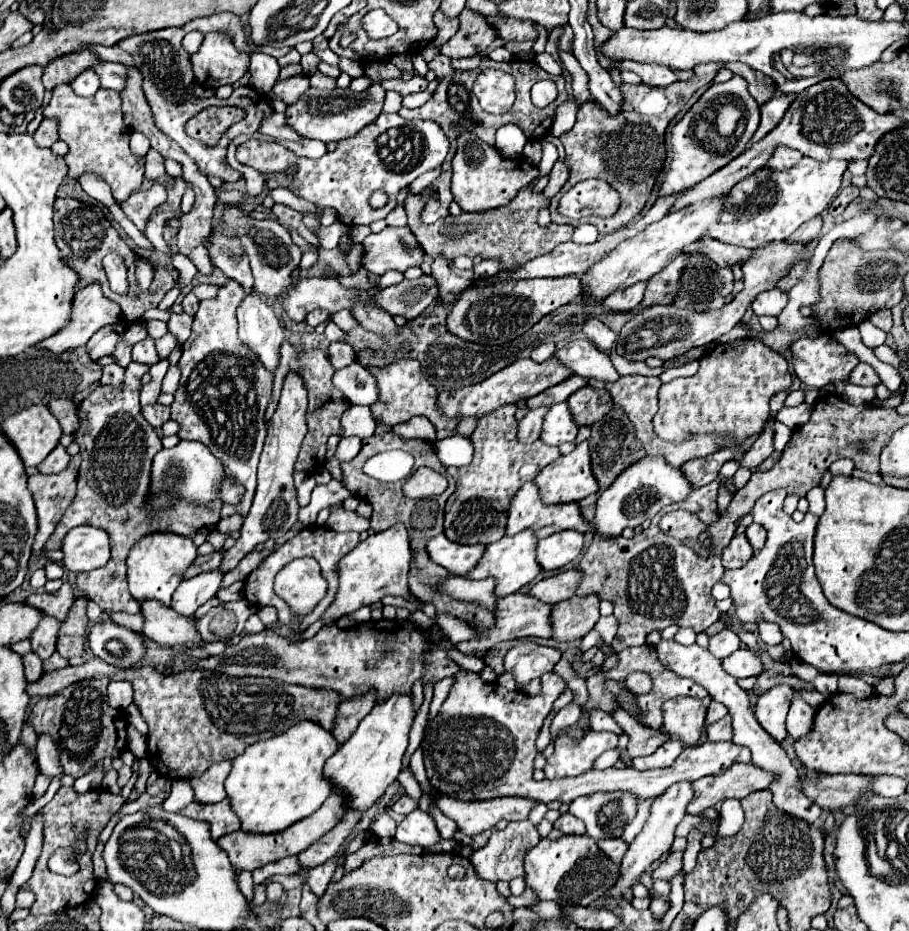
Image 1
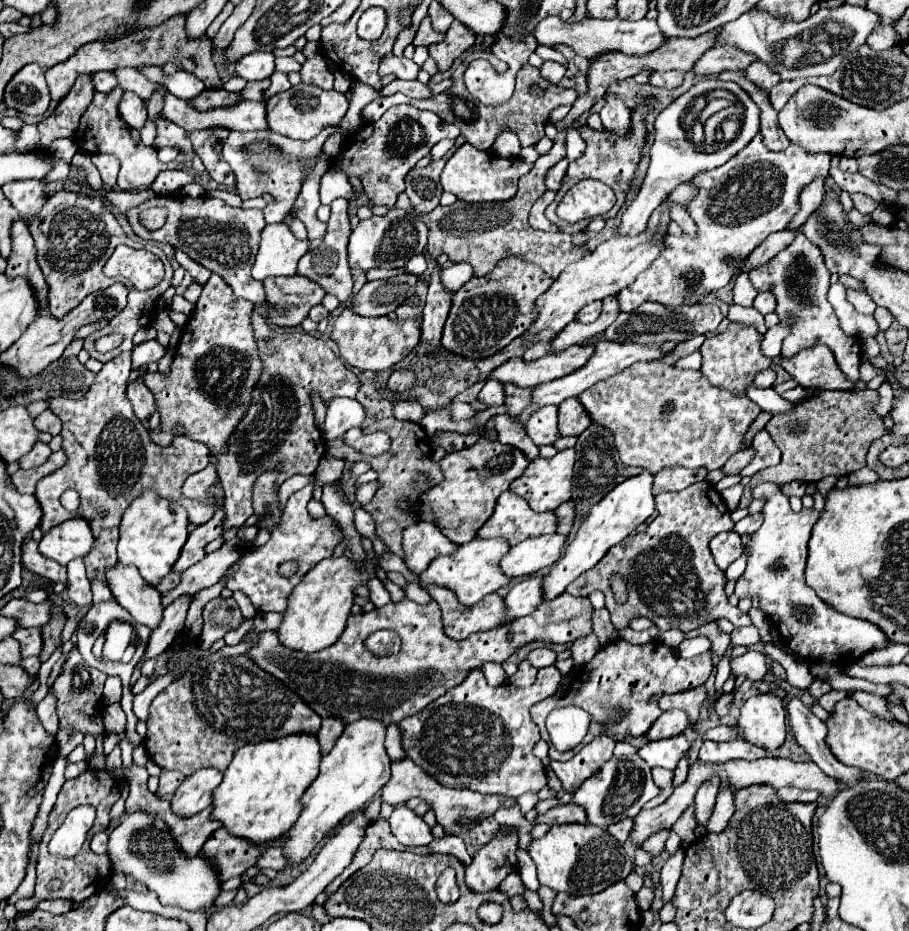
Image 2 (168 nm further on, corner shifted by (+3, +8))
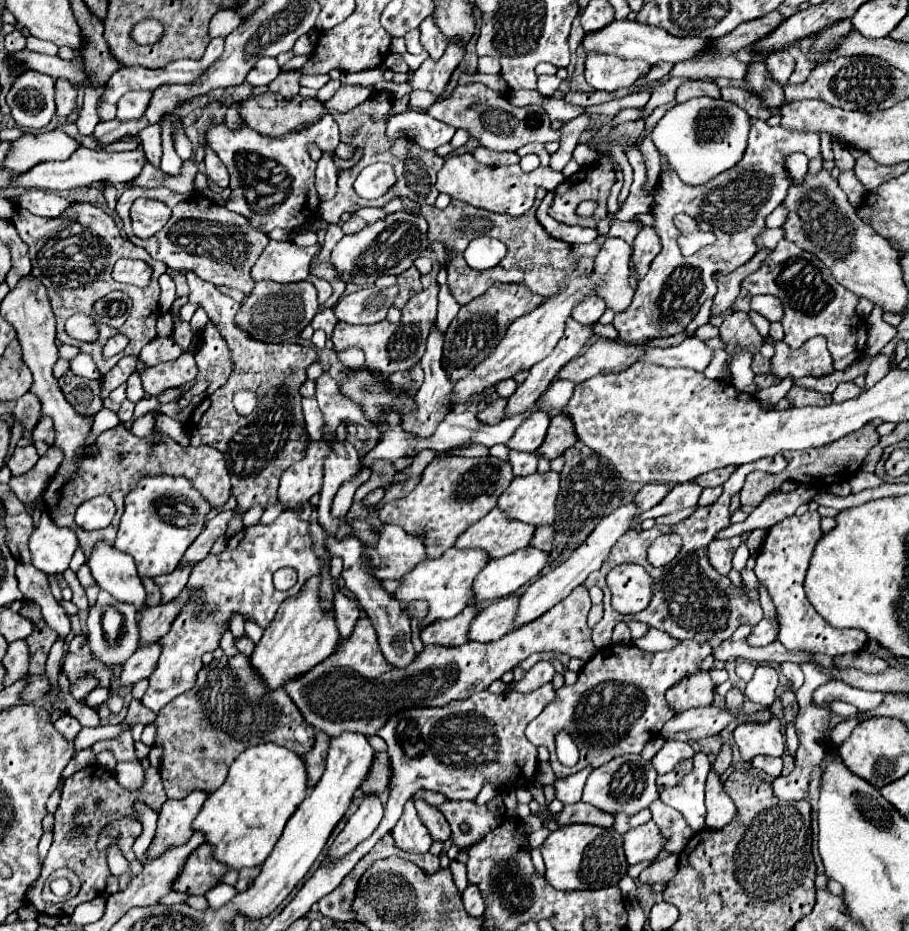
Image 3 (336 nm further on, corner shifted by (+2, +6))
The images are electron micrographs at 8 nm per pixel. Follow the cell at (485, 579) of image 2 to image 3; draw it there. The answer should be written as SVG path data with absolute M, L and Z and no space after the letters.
M454 547L454 549L446 551L442 557L426 559L426 561L418 563L412 571L408 571L400 581L400 587L392 593L392 597L398 601L424 599L428 603L428 613L426 613L426 619L422 621L422 627L420 627L420 629L424 629L430 623L458 615L466 607L466 603L470 601L470 583L476 579L478 571L482 571L482 567L488 561L490 559L484 551Z

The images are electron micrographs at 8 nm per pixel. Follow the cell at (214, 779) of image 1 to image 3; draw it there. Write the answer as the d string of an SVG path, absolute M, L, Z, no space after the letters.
M192 791L182 801L174 801L174 799L166 801L166 807L162 807L162 815L158 817L158 829L156 829L154 841L140 859L142 865L148 859L160 857L170 847L180 847L180 845L188 843L188 839L194 833L194 831L190 831L190 823L198 815L204 799L206 799L204 791L196 791L196 793Z

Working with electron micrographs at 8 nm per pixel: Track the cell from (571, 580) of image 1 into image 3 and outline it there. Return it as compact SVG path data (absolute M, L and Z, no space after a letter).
M506 597L482 609L470 623L468 639L490 643L490 641L498 641L500 637L504 637L512 629L510 623L514 619L516 607L518 607L518 597Z

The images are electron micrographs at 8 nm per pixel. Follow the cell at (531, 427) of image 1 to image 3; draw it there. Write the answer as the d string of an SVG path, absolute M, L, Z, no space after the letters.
M510 451L510 465L512 465L514 477L524 477L524 475L530 475L532 471L536 471L538 457L534 453Z

